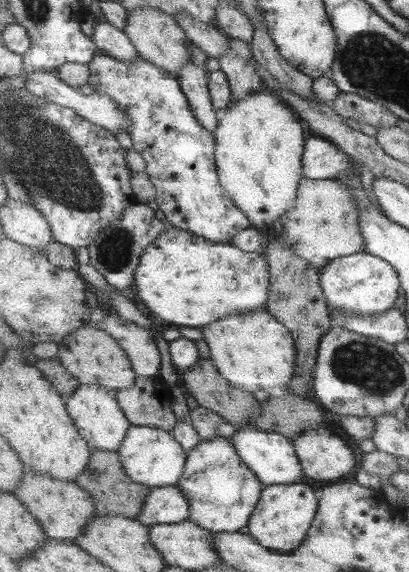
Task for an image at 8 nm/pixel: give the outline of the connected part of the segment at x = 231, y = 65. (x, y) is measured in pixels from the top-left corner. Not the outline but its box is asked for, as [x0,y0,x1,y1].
[218,38,263,107]

